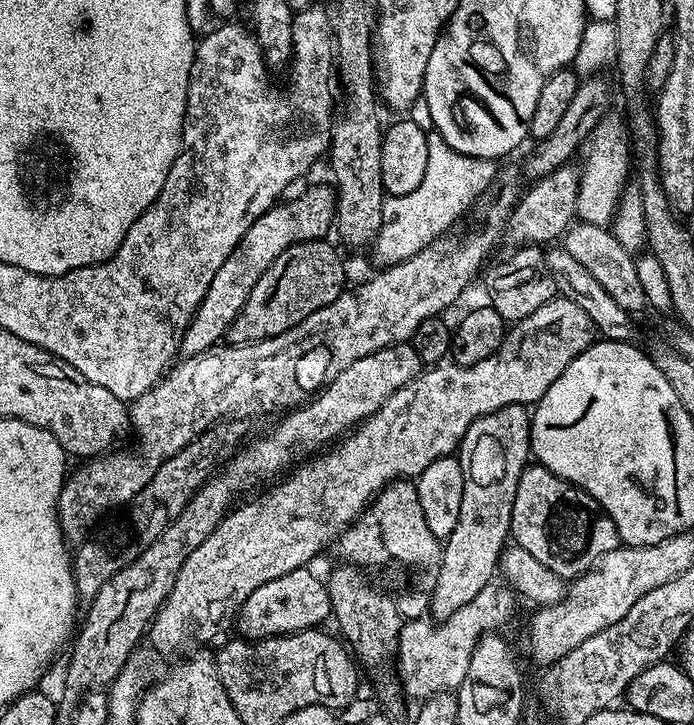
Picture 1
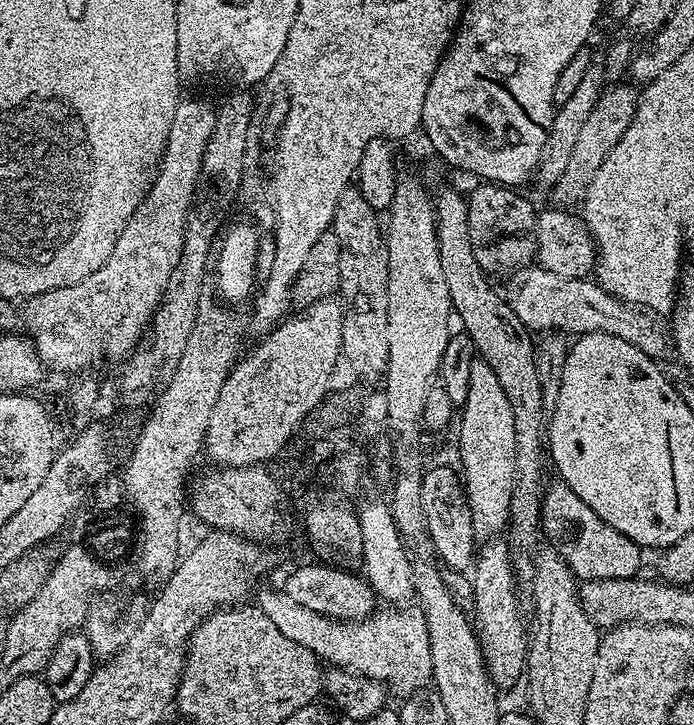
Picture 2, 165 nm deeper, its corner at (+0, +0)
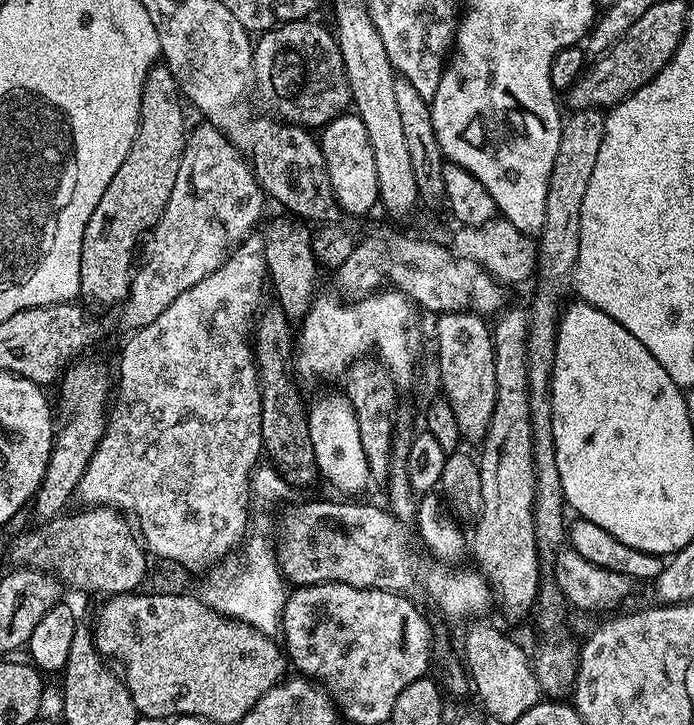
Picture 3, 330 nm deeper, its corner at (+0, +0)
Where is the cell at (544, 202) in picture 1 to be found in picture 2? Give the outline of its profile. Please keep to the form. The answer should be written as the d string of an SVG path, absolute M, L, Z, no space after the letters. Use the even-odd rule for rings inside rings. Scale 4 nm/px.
M631 83L628 84L620 84L617 88L609 87L601 92L594 110L590 110L590 115L586 118L582 131L578 133L574 150L570 154L570 163L566 165L566 171L563 172L562 178L558 178L558 182L554 186L557 205L579 205L583 201L594 174L598 174L598 166L602 166L602 162L606 160L606 154L610 154L610 150L614 150L614 146L618 144L630 126L636 113L638 92Z

